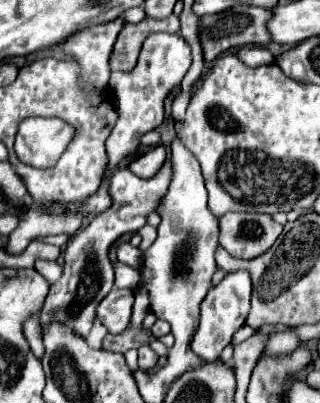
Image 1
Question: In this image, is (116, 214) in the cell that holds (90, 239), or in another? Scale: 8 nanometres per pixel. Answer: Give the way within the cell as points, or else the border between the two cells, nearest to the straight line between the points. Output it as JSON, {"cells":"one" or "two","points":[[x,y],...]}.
{"cells":"one","points":[[99,223]]}

